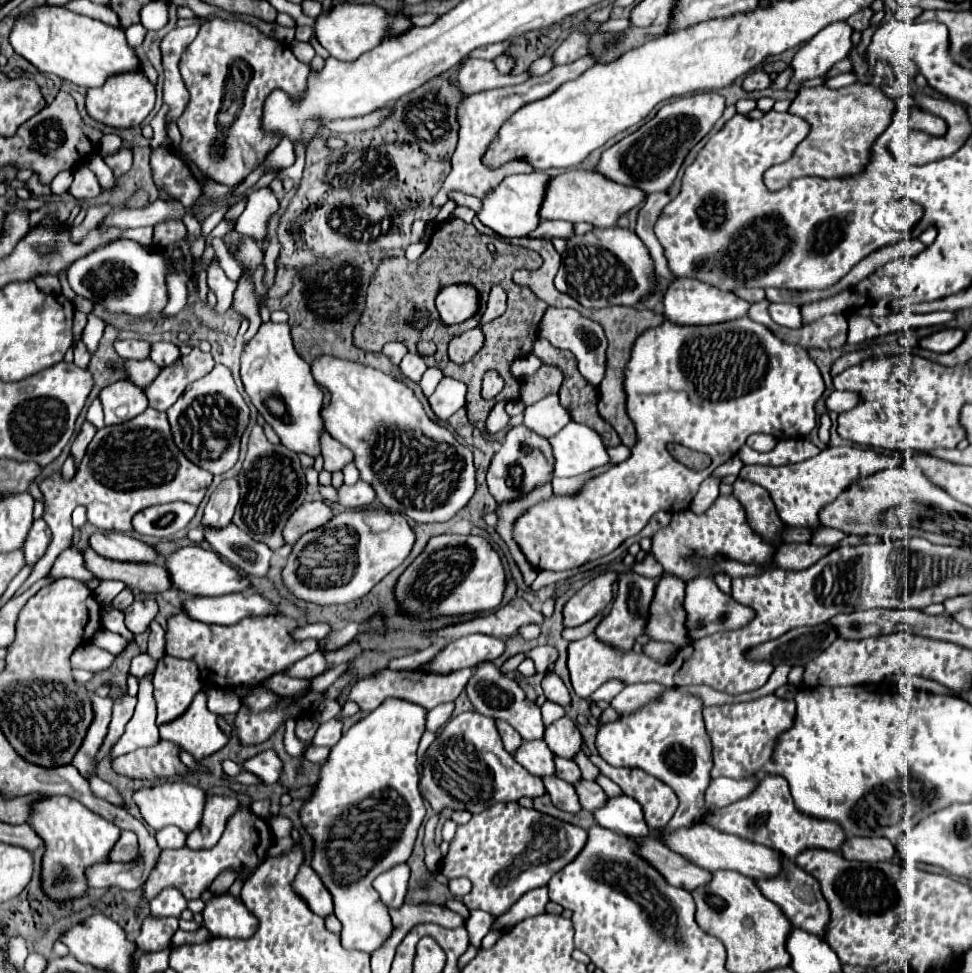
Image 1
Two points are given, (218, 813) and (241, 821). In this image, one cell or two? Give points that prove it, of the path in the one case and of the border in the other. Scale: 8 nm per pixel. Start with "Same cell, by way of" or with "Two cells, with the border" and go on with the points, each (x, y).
Two cells, with the border (186, 846), (192, 850), (213, 848), (222, 837), (228, 820), (242, 806)

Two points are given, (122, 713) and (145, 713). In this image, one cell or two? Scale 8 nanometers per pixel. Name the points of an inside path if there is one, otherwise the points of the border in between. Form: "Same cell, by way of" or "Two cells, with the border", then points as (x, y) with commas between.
Two cells, with the border (111, 751), (111, 749), (115, 746), (115, 743), (122, 737), (126, 724), (128, 724), (130, 718), (133, 716), (137, 704), (137, 698)

